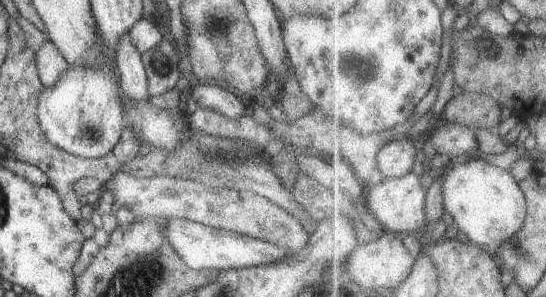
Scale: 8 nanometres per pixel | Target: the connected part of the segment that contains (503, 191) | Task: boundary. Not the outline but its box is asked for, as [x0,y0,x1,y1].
[444,158,529,250]

